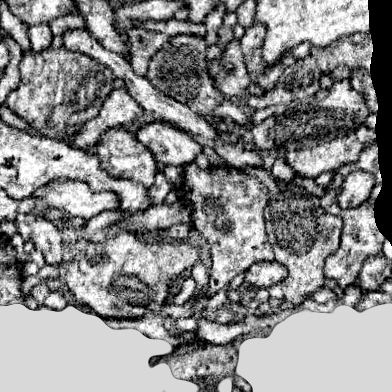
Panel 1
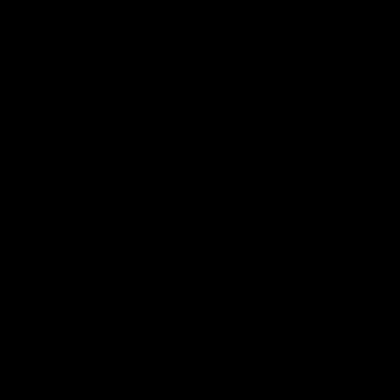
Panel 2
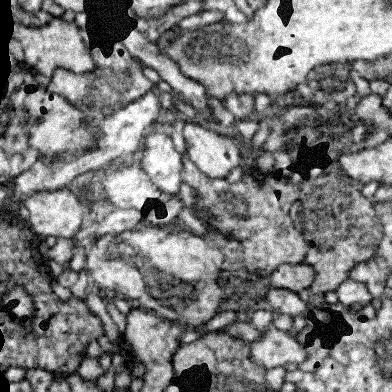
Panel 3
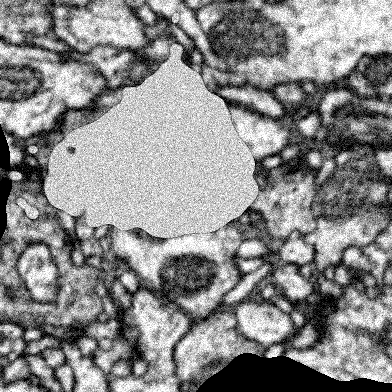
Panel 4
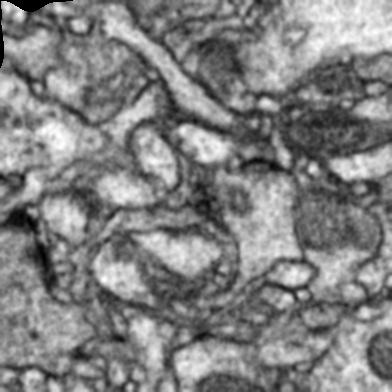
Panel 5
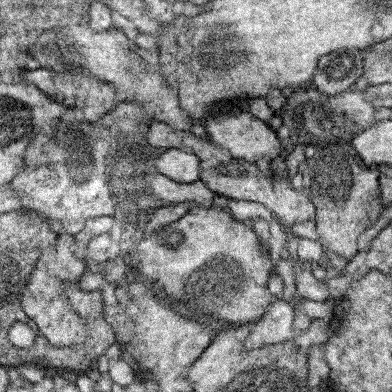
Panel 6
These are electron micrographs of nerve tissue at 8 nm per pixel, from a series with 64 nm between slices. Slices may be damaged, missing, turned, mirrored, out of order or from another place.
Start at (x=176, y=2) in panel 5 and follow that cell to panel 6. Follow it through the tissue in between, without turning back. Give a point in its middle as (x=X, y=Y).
(x=158, y=10)

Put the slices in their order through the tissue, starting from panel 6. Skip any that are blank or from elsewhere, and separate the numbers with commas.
6, 4, 3, 5, 1

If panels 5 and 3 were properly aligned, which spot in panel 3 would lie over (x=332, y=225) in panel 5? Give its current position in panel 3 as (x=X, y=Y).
(x=335, y=225)

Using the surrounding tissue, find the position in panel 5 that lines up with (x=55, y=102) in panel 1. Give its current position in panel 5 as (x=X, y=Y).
(x=93, y=85)

